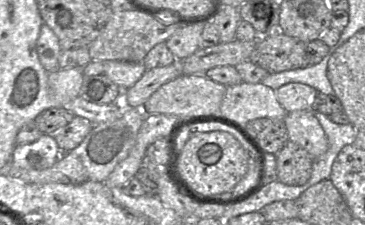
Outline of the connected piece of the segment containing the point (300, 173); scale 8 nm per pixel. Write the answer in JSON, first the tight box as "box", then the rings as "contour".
{"box":[275,140,313,186],"contour":[[[288,140],[275,157],[278,181],[298,186],[305,184],[310,178],[313,158],[298,144]]]}

